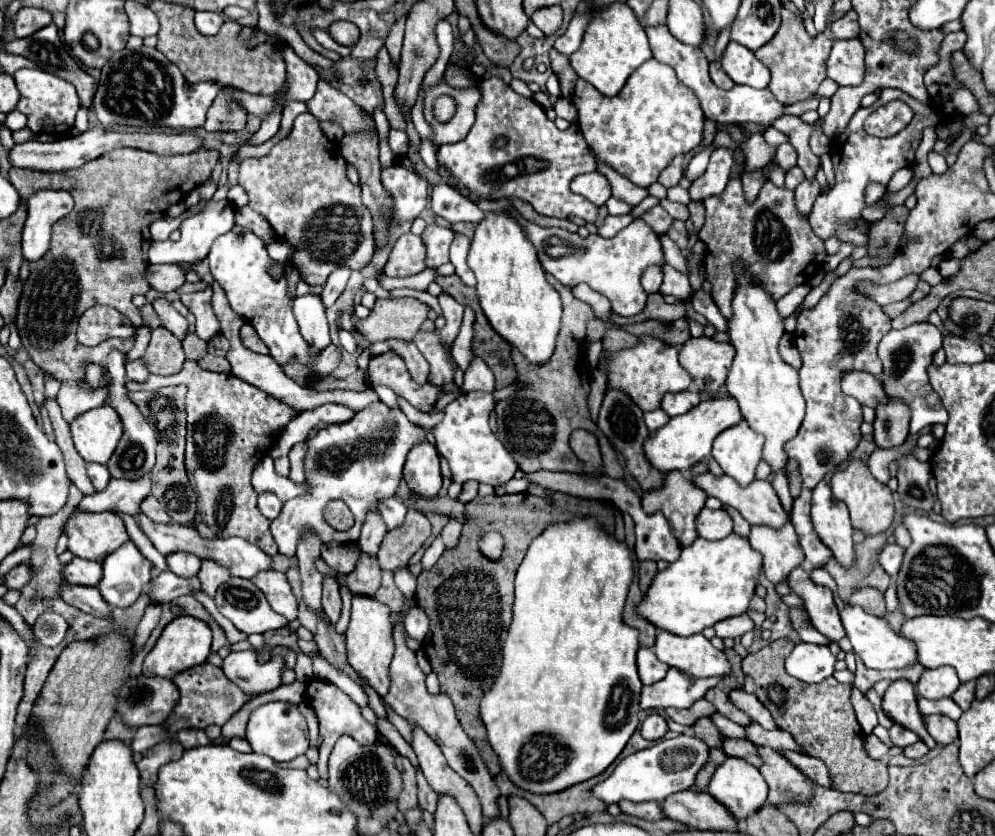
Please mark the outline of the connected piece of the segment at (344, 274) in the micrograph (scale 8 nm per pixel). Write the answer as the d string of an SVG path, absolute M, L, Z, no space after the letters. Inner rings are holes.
M339 267L339 271L333 271L329 275L329 279L327 279L325 287L323 287L323 293L321 293L321 301L323 301L325 309L329 309L337 301L337 297L343 293L349 275L351 275L351 271L347 271L345 267Z

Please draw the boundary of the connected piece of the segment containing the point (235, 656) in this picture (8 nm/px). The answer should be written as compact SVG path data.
M245 649L237 653L231 651L223 661L223 673L249 697L269 693L281 683L279 661L271 659L267 663L259 663L255 649Z

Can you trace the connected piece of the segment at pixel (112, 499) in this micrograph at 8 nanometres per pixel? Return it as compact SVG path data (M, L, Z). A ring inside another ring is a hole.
M151 475L141 479L111 479L107 491L85 495L79 503L79 511L103 513L119 509L133 517L141 513L141 501L151 493Z

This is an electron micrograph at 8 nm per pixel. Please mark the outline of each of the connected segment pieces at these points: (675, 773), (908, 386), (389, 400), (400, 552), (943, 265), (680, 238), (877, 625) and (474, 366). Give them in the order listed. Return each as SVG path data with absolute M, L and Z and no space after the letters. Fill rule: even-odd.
M679 735L675 739L659 739L655 741L653 747L637 751L629 757L625 757L615 771L611 773L609 779L599 783L593 789L593 795L601 801L609 803L619 803L623 799L627 801L663 801L671 793L691 789L695 785L695 777L701 767L705 767L709 761L709 745L691 735Z
M915 323L905 329L891 329L879 343L879 359L883 363L883 389L889 399L901 399L911 409L909 435L917 435L923 427L948 422L948 413L939 395L929 385L929 365L933 355L941 349L943 335L931 323Z
M373 385L373 389L375 389L375 393L379 395L379 399L381 399L383 403L387 403L387 405L391 405L391 407L397 407L397 395L395 395L389 387L383 387L383 385L375 387L375 385Z
M409 509L403 527L399 531L391 531L391 535L385 535L377 555L379 567L383 567L383 571L395 573L397 569L409 563L409 559L427 541L429 535L431 535L429 519L421 511Z
M945 259L939 263L939 273L941 277L951 277L955 275L955 271L959 271L959 259Z
M673 221L669 231L667 231L667 237L671 237L681 249L687 247L687 229L685 229L685 223L683 221Z
M845 603L839 609L839 617L841 617L841 623L853 645L853 653L857 657L861 657L865 667L869 667L869 669L901 669L901 667L917 663L915 643L911 643L909 639L903 639L903 635L893 633L893 629L889 627L889 623L885 619L869 615L861 607L849 605L849 603Z
M473 357L471 367L465 373L465 383L463 383L465 391L493 391L495 389L495 379L491 375L491 369L483 363L483 359L479 361L479 357Z

